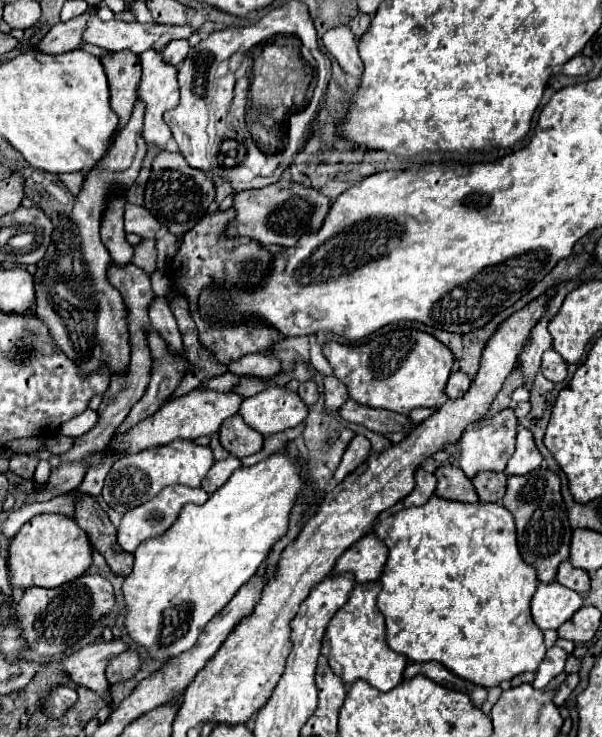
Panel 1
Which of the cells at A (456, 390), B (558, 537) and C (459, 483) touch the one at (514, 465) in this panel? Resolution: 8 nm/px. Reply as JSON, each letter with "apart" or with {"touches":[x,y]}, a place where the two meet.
{"A":"apart","B":{"touches":[525,473]},"C":"apart"}

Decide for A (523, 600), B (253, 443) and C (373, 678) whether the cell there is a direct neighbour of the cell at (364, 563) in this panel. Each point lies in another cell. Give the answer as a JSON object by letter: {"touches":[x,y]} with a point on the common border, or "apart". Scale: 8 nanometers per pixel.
{"A":{"touches":[386,549]},"B":"apart","C":{"touches":[366,581]}}

